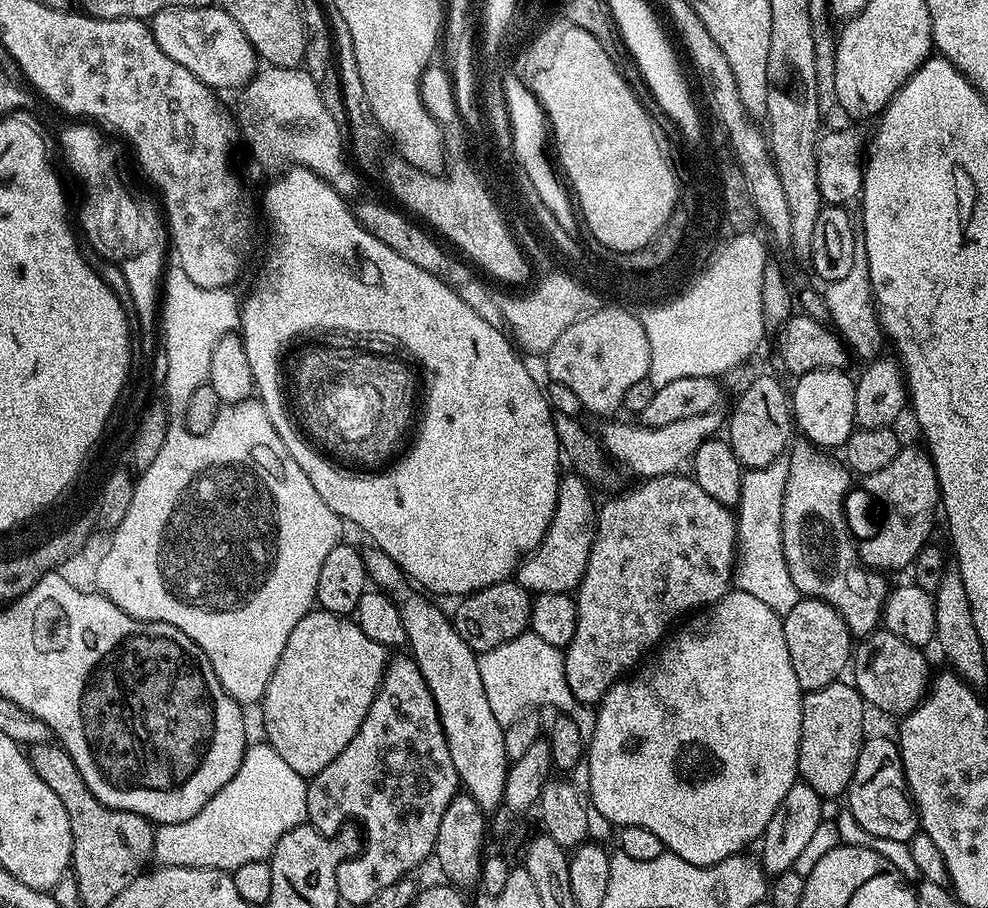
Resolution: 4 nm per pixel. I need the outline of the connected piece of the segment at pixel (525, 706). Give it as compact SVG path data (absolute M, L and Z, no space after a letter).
M530 630L494 650L479 653L478 659L490 710L501 721L512 720L526 710L543 709L543 704L551 702L552 692L568 692L563 651L542 642Z

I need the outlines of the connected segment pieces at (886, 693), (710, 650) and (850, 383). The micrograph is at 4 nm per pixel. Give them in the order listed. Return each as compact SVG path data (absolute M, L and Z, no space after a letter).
M883 630L868 633L855 645L850 661L851 683L864 697L865 705L903 718L915 710L924 699L930 683L928 660L921 649Z
M730 590L725 594L715 604L713 612L716 612L713 616L704 616L685 628L677 627L659 645L655 653L656 664L650 665L649 668L641 667L635 674L621 678L610 686L610 690L595 709L596 729L590 732L590 739L586 744L587 795L595 815L597 812L598 815L605 816L610 823L616 824L615 826L646 826L646 830L662 838L669 853L700 867L710 867L723 859L743 853L748 848L747 844L755 845L764 835L766 822L774 818L778 802L786 798L790 786L798 783L798 746L802 734L804 705L804 696L798 686L794 666L790 666L790 650L786 650L782 616L770 610L761 599L754 598L753 594L739 590Z
M823 368L822 370L810 370L810 374L802 374L790 388L791 419L795 427L805 436L809 445L817 449L824 448L843 449L844 443L850 438L850 434L857 427L854 406L856 405L856 386L853 377L848 377L847 371L839 368Z

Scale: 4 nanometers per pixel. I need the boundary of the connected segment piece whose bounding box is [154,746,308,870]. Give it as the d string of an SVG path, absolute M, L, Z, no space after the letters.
M252 746L245 751L244 757L242 758L242 766L238 766L238 774L234 774L230 778L230 782L226 782L224 788L218 790L218 794L214 794L214 798L210 798L210 802L206 802L206 806L202 806L202 810L198 810L198 814L194 814L194 818L186 818L186 822L178 822L177 824L162 824L156 828L154 860L157 865L235 870L238 866L246 866L246 862L268 860L269 857L271 857L274 846L278 842L278 838L282 838L282 834L286 834L286 830L294 830L294 826L298 826L307 821L308 811L306 810L306 798L308 797L308 780L303 776L299 776L299 774L282 759L282 754L278 754L278 750L274 750L271 746L263 747L264 748L255 748L255 746Z

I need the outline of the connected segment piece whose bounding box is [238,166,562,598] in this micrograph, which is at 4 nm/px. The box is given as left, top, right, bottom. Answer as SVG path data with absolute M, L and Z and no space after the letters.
M299 166L289 167L283 174L277 176L280 177L264 192L264 212L268 215L269 226L272 227L272 233L268 236L268 257L265 258L264 265L261 266L260 273L257 274L256 281L253 282L252 289L248 292L248 297L243 297L240 310L238 335L244 344L250 370L254 370L256 356L262 354L260 348L266 348L266 346L270 346L270 350L280 348L282 338L288 337L291 332L300 328L354 326L354 328L382 330L385 334L391 334L394 337L402 336L408 342L411 353L417 353L424 363L429 364L434 390L434 397L428 406L428 424L424 424L424 436L420 436L420 444L410 444L406 454L399 457L400 468L396 468L392 476L379 476L377 480L359 480L352 476L344 476L344 472L336 472L336 468L328 468L328 457L323 452L317 452L306 438L298 438L298 435L294 438L290 430L286 438L282 438L282 446L286 446L294 462L298 462L298 466L306 470L306 478L310 478L322 502L326 502L330 510L334 510L334 514L340 516L341 521L348 523L349 520L350 523L357 524L372 539L371 543L375 547L381 548L387 556L394 558L396 565L404 571L405 577L411 583L413 580L414 583L421 584L421 586L416 586L423 589L425 593L441 592L444 596L463 598L471 593L482 591L486 586L494 586L498 582L509 579L519 568L521 560L542 542L556 509L558 486L562 475L562 469L560 469L562 449L558 434L555 433L554 409L548 402L545 389L536 385L531 370L524 365L523 358L525 357L517 351L509 337L508 341L503 336L505 333L501 329L490 326L486 318L478 318L478 314L474 314L474 310L466 306L466 302L462 302L462 298L456 293L451 283L445 282L441 277L428 273L426 270L419 269L414 263L400 257L389 246L380 242L373 234L368 233L356 219L355 211L351 207L348 209L349 201L341 196L328 181L323 180L310 169Z

